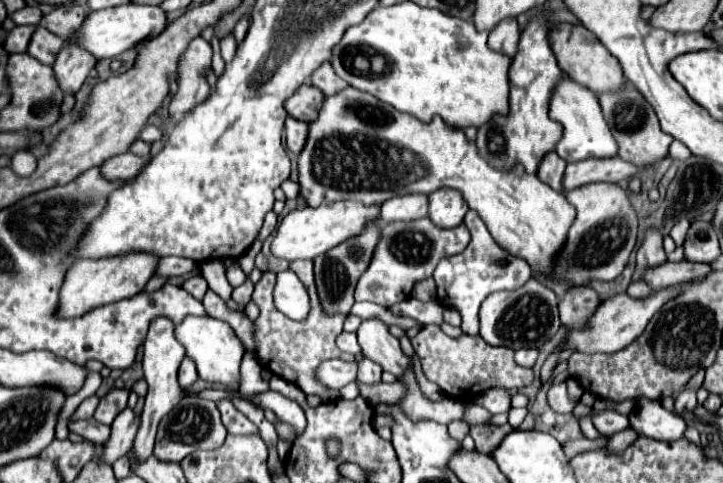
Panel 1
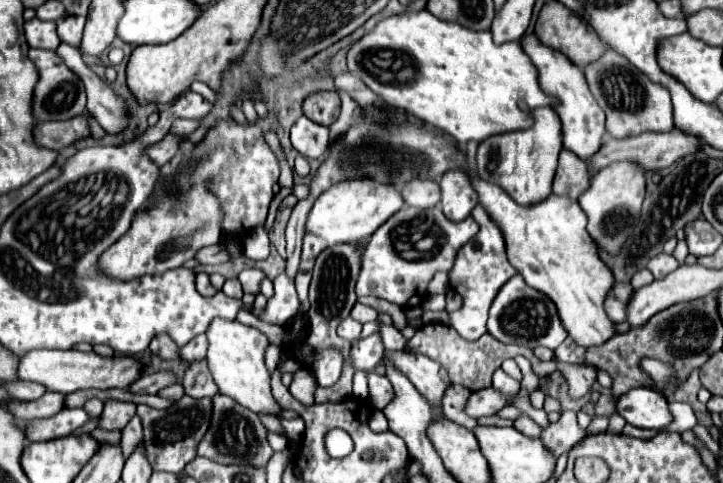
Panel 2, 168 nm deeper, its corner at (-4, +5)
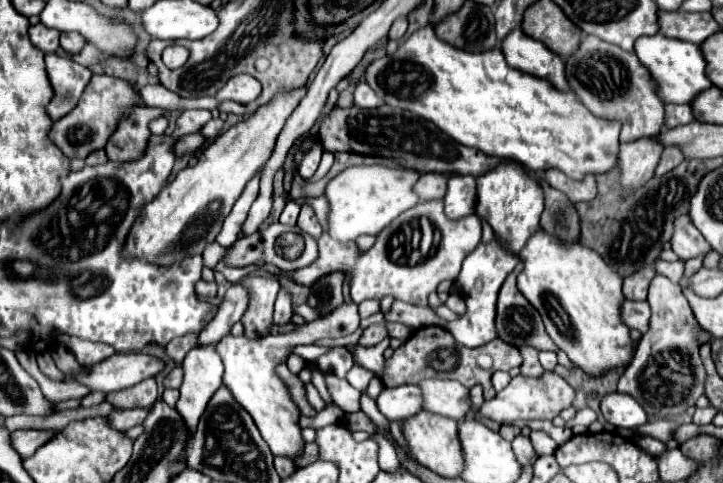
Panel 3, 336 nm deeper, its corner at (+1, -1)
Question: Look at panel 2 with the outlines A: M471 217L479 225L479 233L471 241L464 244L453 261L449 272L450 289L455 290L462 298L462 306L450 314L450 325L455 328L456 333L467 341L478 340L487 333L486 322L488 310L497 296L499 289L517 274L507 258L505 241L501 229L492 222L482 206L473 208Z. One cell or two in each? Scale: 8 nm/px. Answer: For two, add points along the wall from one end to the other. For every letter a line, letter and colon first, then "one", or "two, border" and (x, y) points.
A: one

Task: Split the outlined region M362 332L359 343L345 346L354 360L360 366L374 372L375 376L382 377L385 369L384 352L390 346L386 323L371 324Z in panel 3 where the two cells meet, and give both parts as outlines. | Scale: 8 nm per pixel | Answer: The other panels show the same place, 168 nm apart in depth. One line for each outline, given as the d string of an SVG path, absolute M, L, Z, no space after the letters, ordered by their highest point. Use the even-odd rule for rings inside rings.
M386 323L371 324L363 331L359 340L361 347L371 347L379 344L379 342L382 342L388 336Z
M386 338L382 340L382 342L379 342L379 344L371 347L361 347L359 343L348 344L348 346L345 346L345 349L353 356L354 360L358 361L360 366L374 372L376 377L382 377L385 369L385 359L383 355L386 348L390 346L390 341L391 340Z

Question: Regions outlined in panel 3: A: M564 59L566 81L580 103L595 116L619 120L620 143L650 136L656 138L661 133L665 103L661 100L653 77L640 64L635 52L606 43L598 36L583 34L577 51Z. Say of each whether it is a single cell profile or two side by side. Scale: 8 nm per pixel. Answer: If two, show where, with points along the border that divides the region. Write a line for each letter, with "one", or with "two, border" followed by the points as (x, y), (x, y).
A: one

